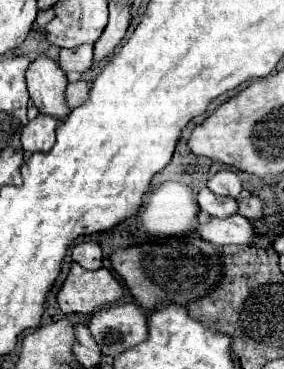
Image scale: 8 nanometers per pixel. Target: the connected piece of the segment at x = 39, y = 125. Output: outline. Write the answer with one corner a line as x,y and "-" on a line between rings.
38,114
36,120
24,126
22,130
22,148
30,154
34,152
48,152
54,146
54,130
58,126
58,120
52,116

